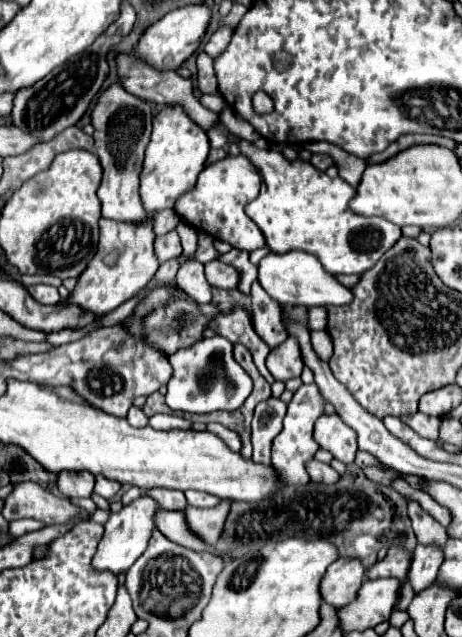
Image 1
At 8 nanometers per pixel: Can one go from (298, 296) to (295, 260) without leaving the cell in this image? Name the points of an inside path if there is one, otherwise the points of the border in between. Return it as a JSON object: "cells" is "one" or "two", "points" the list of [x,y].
{"cells":"one","points":[[300,295]]}

